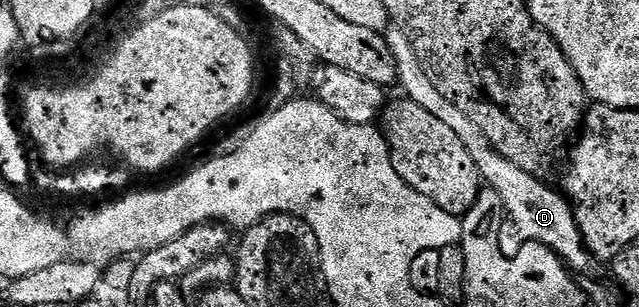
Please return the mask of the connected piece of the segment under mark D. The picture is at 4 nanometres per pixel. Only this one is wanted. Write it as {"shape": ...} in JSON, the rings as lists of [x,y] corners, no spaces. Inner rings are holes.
{"shape":[[[396,24],[390,25],[384,35],[391,56],[395,56],[396,85],[405,89],[404,97],[419,104],[424,111],[431,112],[432,116],[447,124],[459,136],[460,143],[467,148],[468,155],[478,168],[480,181],[488,189],[499,192],[499,200],[503,200],[508,221],[511,226],[513,222],[514,228],[522,234],[520,237],[524,241],[538,242],[551,248],[570,271],[581,276],[588,275],[591,271],[589,269],[595,265],[595,259],[585,246],[573,206],[564,193],[560,189],[552,190],[547,183],[541,182],[545,180],[519,168],[519,164],[511,164],[507,156],[503,156],[491,145],[487,136],[483,136],[483,132],[479,132],[479,128],[475,128],[475,124],[471,124],[471,120],[467,120],[467,116],[463,116],[463,112],[459,112],[459,108],[455,108],[455,104],[451,104],[451,100],[447,100],[447,96],[443,96],[439,88],[435,88],[435,84],[431,84],[427,72],[423,72],[423,64],[419,64],[419,56],[415,56],[415,48],[411,48],[411,40],[407,40],[407,36]]]}

